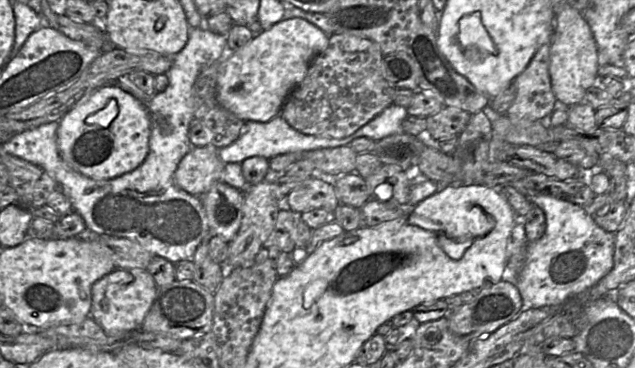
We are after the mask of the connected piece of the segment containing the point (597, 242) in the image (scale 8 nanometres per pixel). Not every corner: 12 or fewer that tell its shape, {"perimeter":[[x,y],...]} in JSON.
{"perimeter":[[510,185],[542,209],[515,279],[523,309],[561,307],[611,271],[615,233],[585,208]]}

